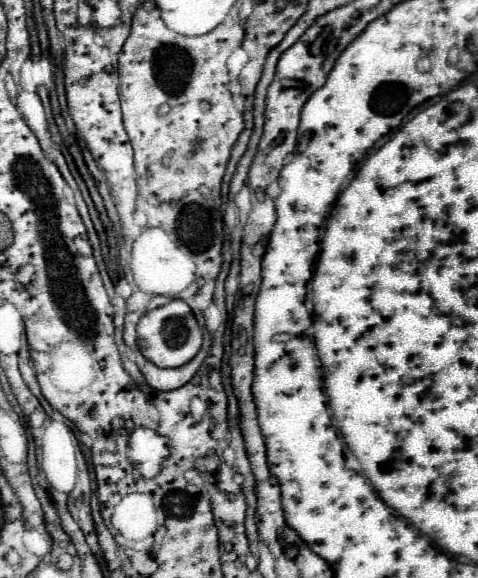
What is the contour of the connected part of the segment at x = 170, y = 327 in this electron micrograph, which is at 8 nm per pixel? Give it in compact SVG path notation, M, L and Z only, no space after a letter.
M173 299L171 303L147 311L137 323L137 345L145 359L157 367L181 367L189 363L203 343L203 331L185 301Z

